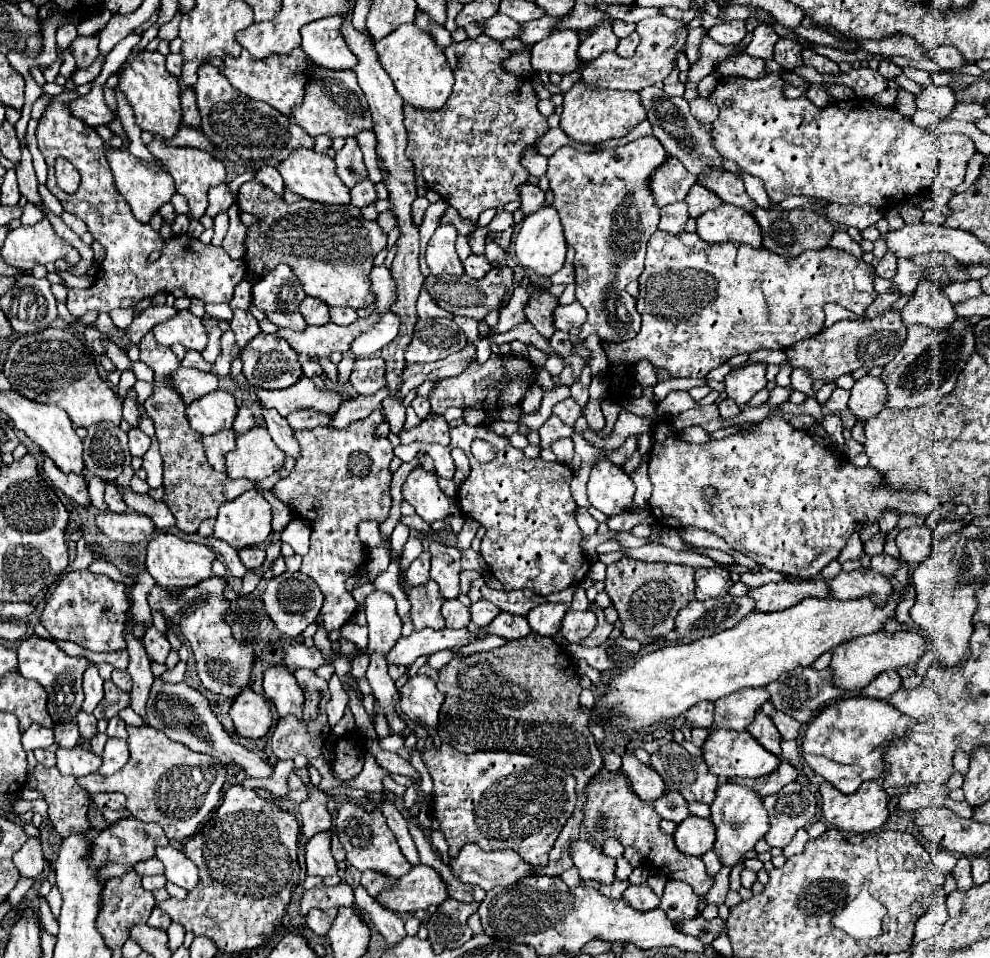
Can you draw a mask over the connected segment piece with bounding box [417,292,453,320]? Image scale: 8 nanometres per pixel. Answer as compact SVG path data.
M421 292L419 300L417 300L417 314L419 314L421 320L425 320L425 318L453 318L453 314L447 312L447 310L441 310L431 300L431 296L427 292Z

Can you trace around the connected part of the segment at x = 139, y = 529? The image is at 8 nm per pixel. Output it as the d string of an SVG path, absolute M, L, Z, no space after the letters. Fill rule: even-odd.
M99 512L97 514L97 528L109 536L111 540L137 544L153 534L153 522L137 512L113 514L113 512Z

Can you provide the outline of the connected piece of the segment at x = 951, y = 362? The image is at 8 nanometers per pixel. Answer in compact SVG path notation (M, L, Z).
M957 318L953 326L941 334L935 334L925 326L909 326L905 344L881 374L881 380L889 390L889 402L885 402L885 406L893 410L911 410L929 402L941 402L941 398L955 390L957 376L963 370L965 360L969 360L973 346L973 328L967 326L963 318Z

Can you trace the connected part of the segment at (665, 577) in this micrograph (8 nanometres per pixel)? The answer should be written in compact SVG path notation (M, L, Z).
M621 558L607 566L605 590L619 612L623 632L627 638L639 640L643 646L651 644L653 636L671 632L675 628L675 616L679 608L687 606L695 598L695 568L665 564L665 562L641 562L633 558Z

